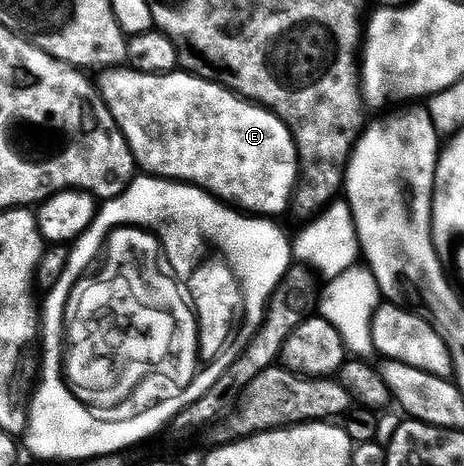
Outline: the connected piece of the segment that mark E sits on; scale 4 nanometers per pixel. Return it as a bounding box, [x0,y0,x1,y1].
[97,69,299,217]

